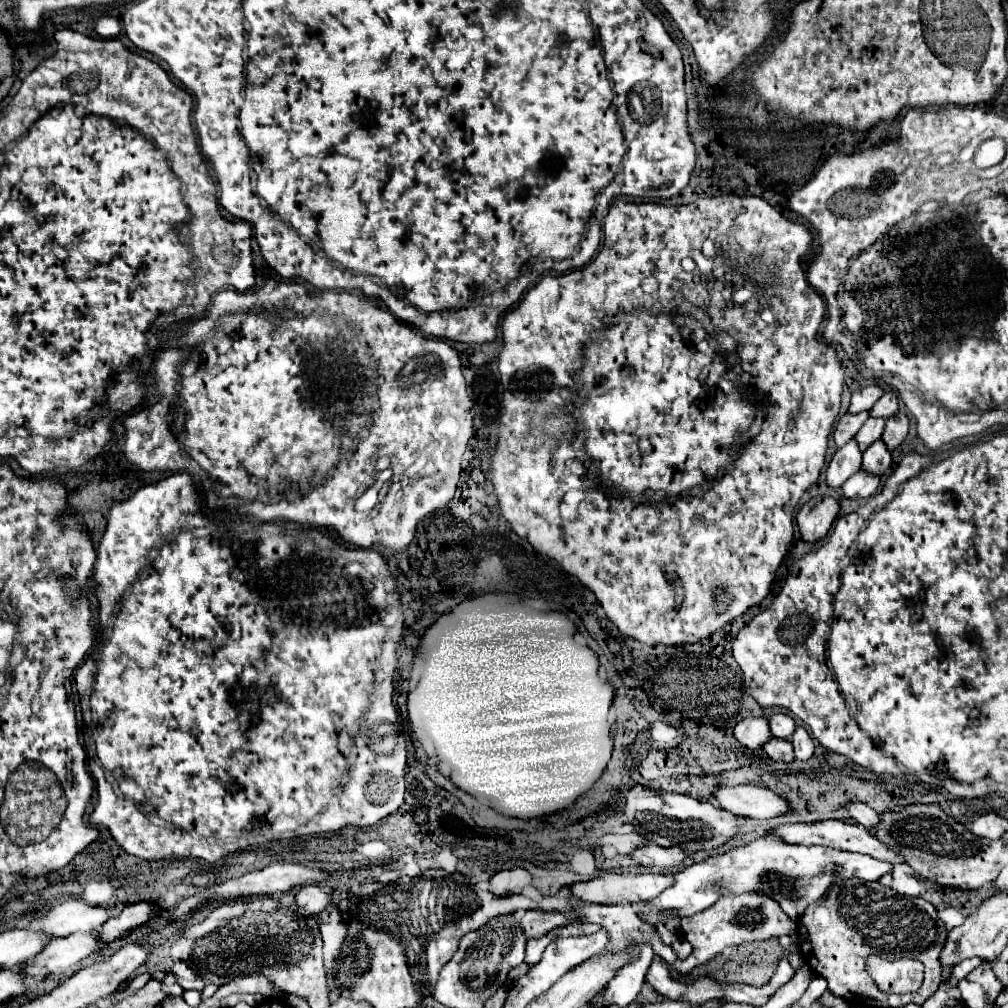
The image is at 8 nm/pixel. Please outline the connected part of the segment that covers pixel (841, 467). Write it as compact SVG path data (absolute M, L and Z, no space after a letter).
M852 438L842 448L836 450L826 470L826 482L834 488L840 488L856 470L860 470L860 466L862 466L862 450L858 448L858 442L854 442Z

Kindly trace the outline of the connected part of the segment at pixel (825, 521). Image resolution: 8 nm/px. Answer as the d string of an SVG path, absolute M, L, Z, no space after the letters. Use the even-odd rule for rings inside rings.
M832 496L808 500L796 516L802 538L806 542L816 542L818 538L826 536L826 532L830 530L832 522L838 516L838 510L840 510L840 502Z

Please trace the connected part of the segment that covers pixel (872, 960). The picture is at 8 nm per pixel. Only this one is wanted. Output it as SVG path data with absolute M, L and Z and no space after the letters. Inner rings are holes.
M870 956L866 960L866 972L883 992L904 994L916 992L922 986L924 964L906 958L888 962L878 956Z

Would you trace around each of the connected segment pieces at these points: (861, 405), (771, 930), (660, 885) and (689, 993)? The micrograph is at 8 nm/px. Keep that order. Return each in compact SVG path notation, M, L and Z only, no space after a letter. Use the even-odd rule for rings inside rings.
M870 384L870 386L860 388L858 392L852 394L852 400L850 400L850 408L848 410L852 414L862 412L862 410L870 410L876 404L876 400L882 396L882 392L884 390L880 386L876 386L876 384Z
M746 892L746 894L730 894L722 896L716 904L706 908L704 912L694 914L692 918L682 918L680 934L684 940L692 944L692 954L682 962L680 972L688 974L692 968L712 960L718 956L726 946L742 944L742 942L754 942L754 940L766 940L772 936L792 936L796 932L796 922L792 922L784 910L780 910L780 904L776 904L766 894Z
M614 874L590 878L586 882L572 884L570 890L576 898L592 904L638 904L658 896L662 890L674 884L674 874Z
M792 942L792 944L784 950L784 954L782 954L782 966L776 970L776 974L770 978L770 982L768 982L766 986L762 986L762 988L754 988L754 986L746 986L746 984L728 984L728 982L714 980L712 976L698 976L696 980L692 980L690 976L674 978L670 966L668 966L660 956L654 958L654 962L652 962L652 966L650 966L648 974L646 974L646 980L648 980L648 984L650 984L654 990L658 990L658 994L662 994L662 996L668 998L668 1000L688 1000L688 1002L692 1002L692 1004L706 1004L706 1002L710 1002L710 1000L720 1000L720 1002L744 1002L744 1004L752 1004L752 1006L762 1006L762 1004L768 1002L768 998L770 998L782 984L786 984L786 982L794 976L794 968L792 968L792 964L788 962L788 956L790 956L792 952L796 952L796 950L798 950L798 946L796 946L796 942Z

